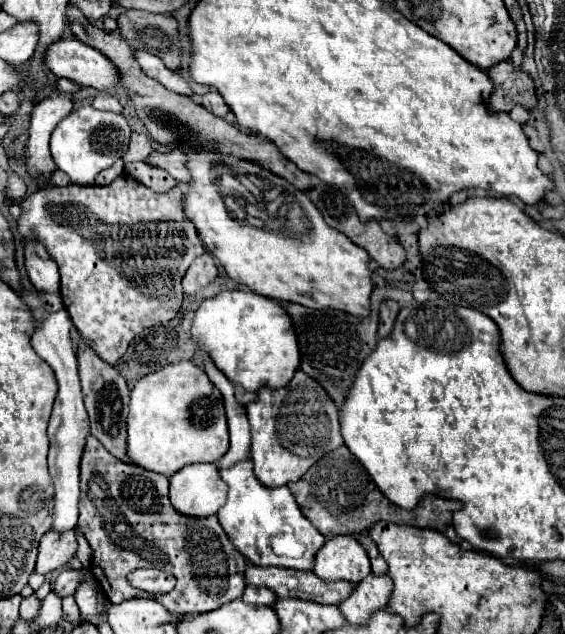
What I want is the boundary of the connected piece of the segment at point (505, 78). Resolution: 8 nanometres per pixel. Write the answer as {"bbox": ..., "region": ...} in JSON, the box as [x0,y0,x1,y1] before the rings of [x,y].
{"bbox":[489,61,537,111],"region":[[[503,61],[489,69],[489,77],[493,77],[495,93],[489,99],[489,107],[495,111],[511,111],[515,105],[531,109],[537,105],[535,83],[523,71],[517,69],[511,61]]]}

